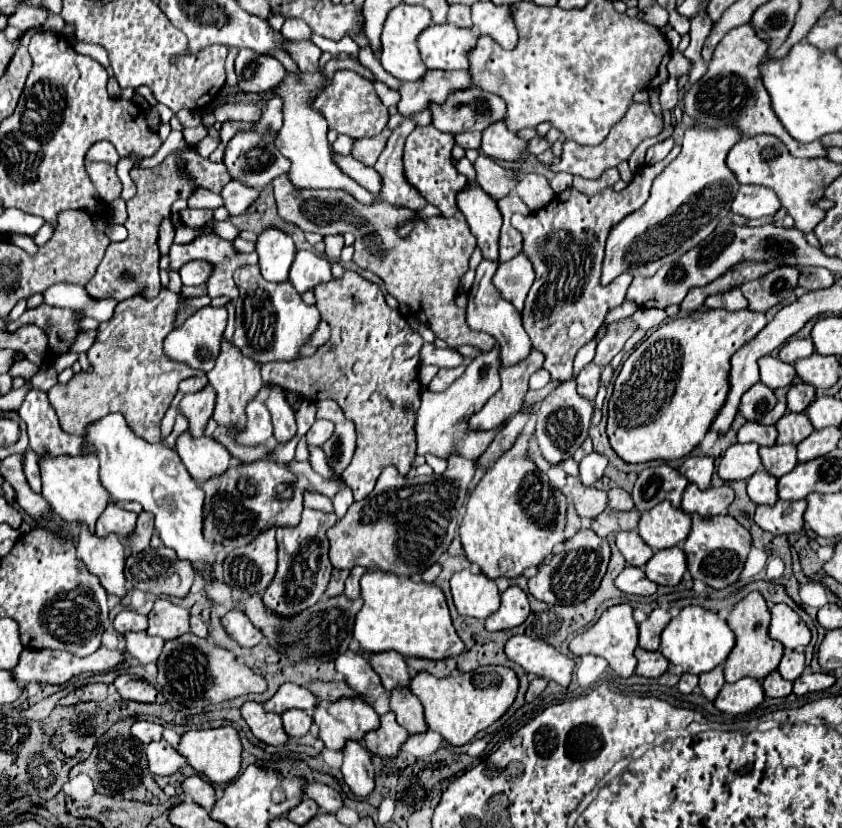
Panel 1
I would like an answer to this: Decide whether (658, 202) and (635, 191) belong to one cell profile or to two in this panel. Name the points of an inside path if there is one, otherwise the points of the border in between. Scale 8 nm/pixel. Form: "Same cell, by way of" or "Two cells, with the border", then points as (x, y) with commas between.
Two cells, with the border (616, 226), (625, 217), (628, 217), (630, 214), (636, 213), (636, 210), (639, 210), (648, 201), (655, 179), (670, 164)

